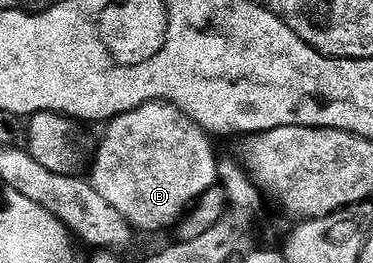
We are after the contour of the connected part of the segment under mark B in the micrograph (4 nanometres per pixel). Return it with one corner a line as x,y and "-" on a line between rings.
146,101
135,109
115,117
105,126
105,129
106,138
103,139
102,146
98,149
98,158
94,161
94,177
92,176
92,184
94,190
97,191
107,203
112,203
112,207
116,207
116,211
120,211
122,218
135,230
141,231
141,229
143,229
146,233
158,233
161,229
168,228
169,225
181,219
182,212
184,212
197,197
202,197
210,188
215,188
218,179
217,169
219,160
217,155
214,155
214,145
210,142
213,141
211,134
199,127
188,114
177,109
175,105
171,105
169,101

